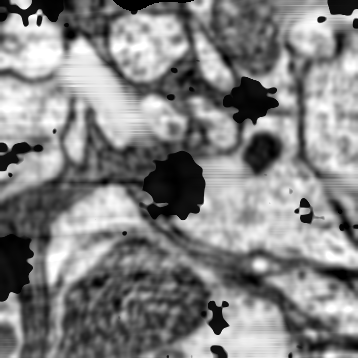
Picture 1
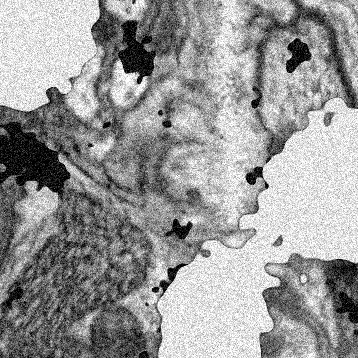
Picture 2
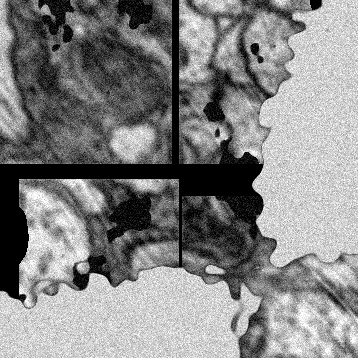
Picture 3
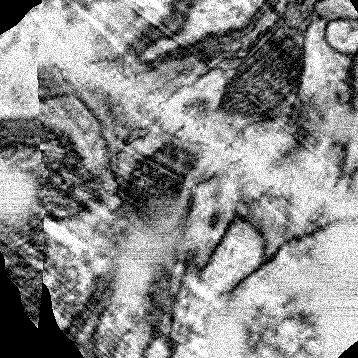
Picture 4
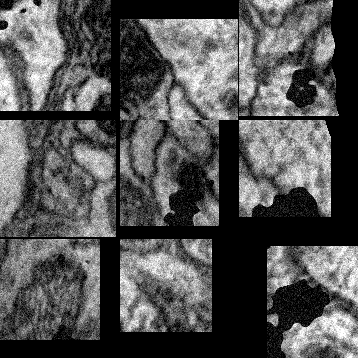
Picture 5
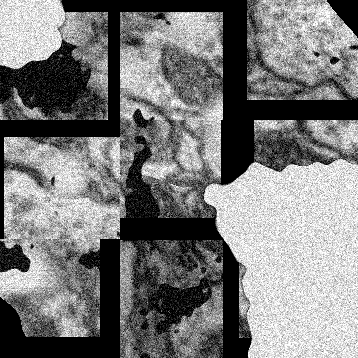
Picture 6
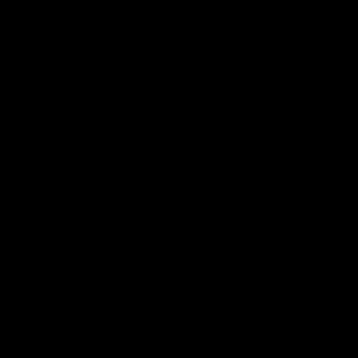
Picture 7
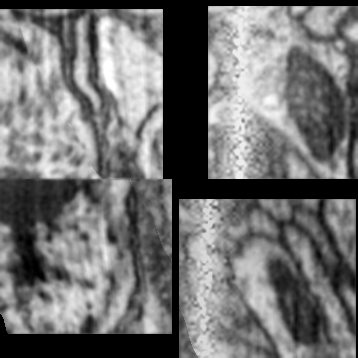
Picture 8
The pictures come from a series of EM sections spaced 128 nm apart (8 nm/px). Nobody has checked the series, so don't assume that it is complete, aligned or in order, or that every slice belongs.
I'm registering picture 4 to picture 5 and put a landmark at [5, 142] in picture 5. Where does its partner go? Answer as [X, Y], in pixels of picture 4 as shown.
[129, 46]

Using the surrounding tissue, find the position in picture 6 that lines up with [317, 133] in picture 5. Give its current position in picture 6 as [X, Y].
[333, 26]

